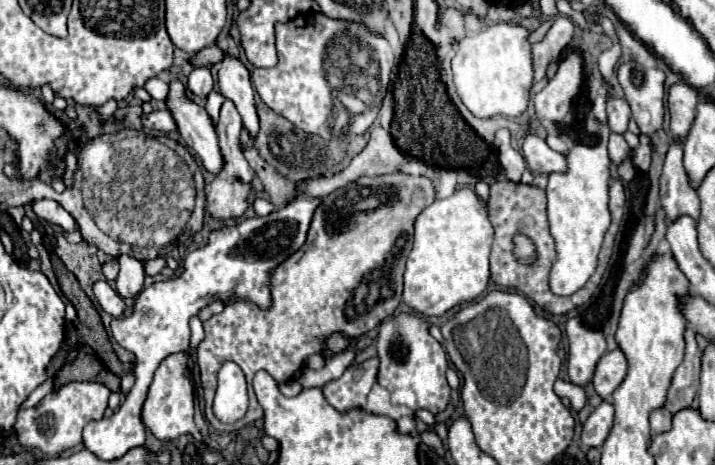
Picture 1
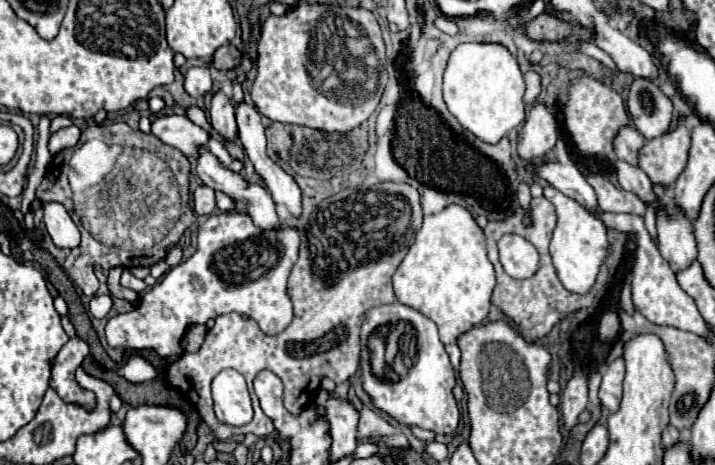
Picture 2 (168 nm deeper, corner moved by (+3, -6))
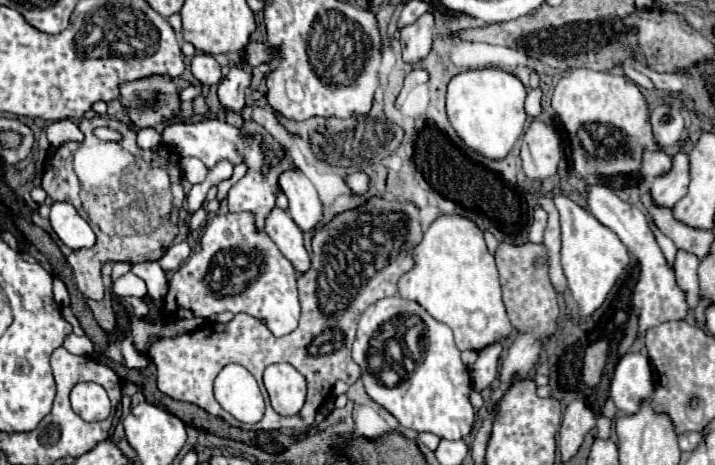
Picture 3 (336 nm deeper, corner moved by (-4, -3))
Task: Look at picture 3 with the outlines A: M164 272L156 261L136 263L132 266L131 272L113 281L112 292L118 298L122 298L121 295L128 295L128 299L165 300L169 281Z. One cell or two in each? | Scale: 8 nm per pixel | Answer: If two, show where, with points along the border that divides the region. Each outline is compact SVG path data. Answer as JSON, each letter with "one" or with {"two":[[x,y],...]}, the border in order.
{"A":{"two":[[131,272],[136,274],[145,283],[146,295],[148,297]]}}

